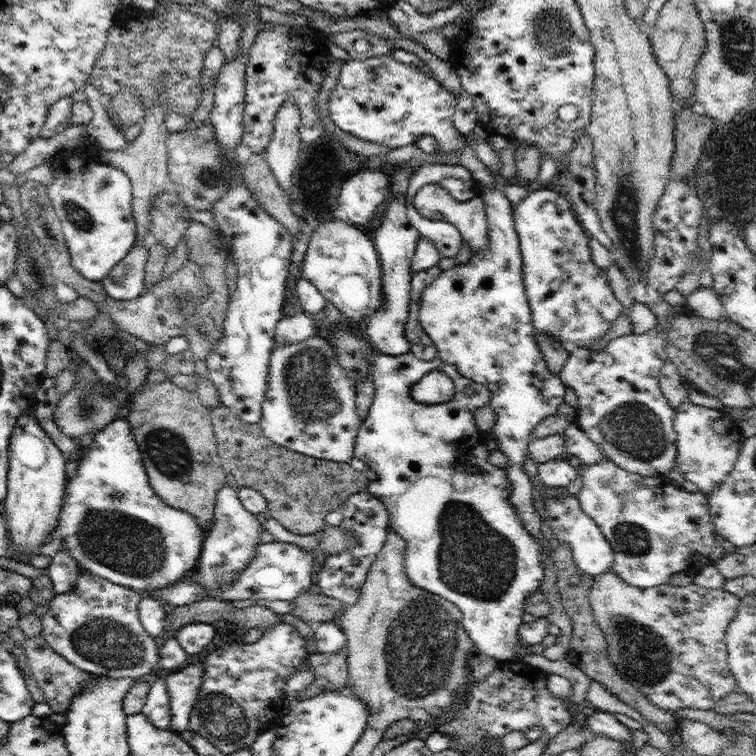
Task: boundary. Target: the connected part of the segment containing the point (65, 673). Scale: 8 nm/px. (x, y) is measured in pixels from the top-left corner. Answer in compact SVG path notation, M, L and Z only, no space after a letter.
M38 634L34 638L27 638L22 647L26 653L26 663L32 669L32 677L46 696L45 702L51 706L54 713L65 713L68 710L68 705L74 701L74 697L82 691L82 687L86 687L92 681L92 674L70 664L66 658L60 656L46 644L42 634Z

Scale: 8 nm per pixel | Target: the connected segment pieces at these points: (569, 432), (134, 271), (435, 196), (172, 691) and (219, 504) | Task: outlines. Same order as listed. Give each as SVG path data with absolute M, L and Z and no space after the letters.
M572 422L562 435L564 435L564 451L580 458L583 466L606 459L606 455L602 453L602 447L590 440L576 422Z
M151 235L142 244L134 244L130 252L120 261L101 282L103 290L116 301L135 300L144 290L145 264L148 249L154 243Z
M430 183L424 185L415 196L414 207L420 214L424 214L426 218L442 219L450 224L454 224L462 235L463 242L466 242L473 254L482 252L482 250L490 244L488 239L488 223L487 214L484 208L484 200L481 196L476 196L466 202L458 202L448 194L448 191L438 183Z
M204 656L200 661L186 665L165 677L170 699L170 730L181 733L189 728L189 718L198 702L198 692L204 678Z
M226 484L216 493L214 518L206 531L201 550L198 571L202 573L202 585L208 593L224 589L232 579L236 579L247 568L256 555L256 547L261 541L262 525L258 516L248 512L237 495L237 489Z

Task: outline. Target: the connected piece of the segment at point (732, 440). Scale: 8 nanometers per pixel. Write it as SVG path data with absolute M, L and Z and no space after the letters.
M686 399L676 410L673 430L676 432L676 469L706 494L726 479L742 452L744 437L738 425L723 410L694 404Z

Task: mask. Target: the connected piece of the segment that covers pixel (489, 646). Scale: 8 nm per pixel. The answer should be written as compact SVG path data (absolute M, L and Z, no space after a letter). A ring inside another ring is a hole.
M376 350L373 353L373 366L370 368L372 371L372 380L375 384L375 395L372 404L370 404L369 412L366 414L366 418L362 420L356 435L356 443L354 443L355 458L362 460L369 468L374 470L377 474L375 480L368 481L367 491L372 496L378 498L386 510L388 510L389 516L389 528L394 530L394 533L400 535L404 541L406 541L406 551L404 551L404 567L406 574L410 579L410 582L414 583L414 586L418 588L428 590L430 593L434 593L438 597L445 598L450 602L453 602L463 614L462 624L466 633L472 639L474 646L482 654L486 654L495 658L497 661L518 661L522 658L518 653L518 644L520 644L520 635L518 635L518 628L523 623L523 616L525 613L524 606L526 606L526 598L530 594L534 594L536 590L542 586L542 580L544 580L544 568L541 562L540 555L540 543L536 541L536 537L530 534L530 531L524 526L522 517L518 515L516 507L512 505L510 496L512 496L512 481L508 479L508 473L506 469L496 467L494 464L488 462L488 456L490 456L493 443L489 440L489 436L483 435L476 425L475 411L482 406L488 406L490 404L490 392L484 387L484 385L472 382L469 378L464 378L458 369L450 364L445 364L439 357L426 362L417 358L412 352L407 354L400 354L398 356L389 356L388 354L378 353ZM438 369L446 373L454 383L456 392L454 392L454 398L444 402L442 404L424 404L416 402L410 395L410 390L413 384L416 384L424 375L428 372ZM464 386L471 386L474 389L472 394L466 394L463 392Z

